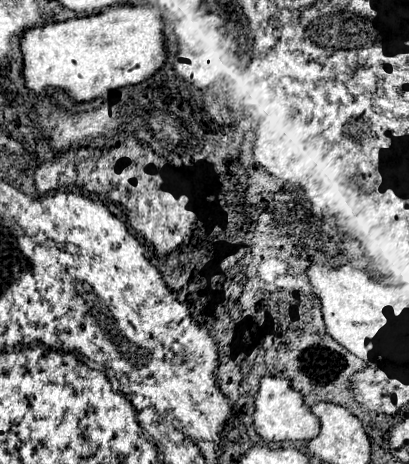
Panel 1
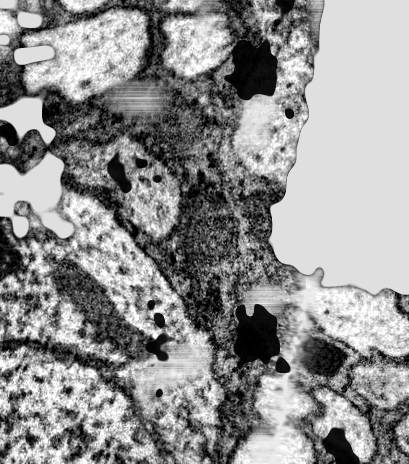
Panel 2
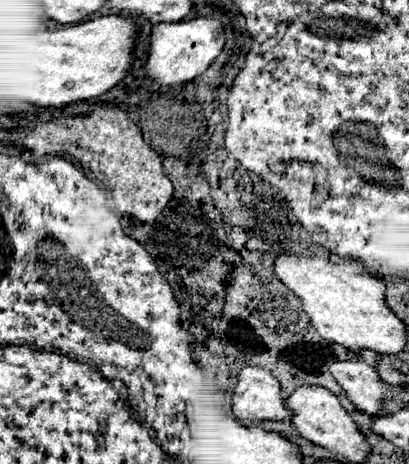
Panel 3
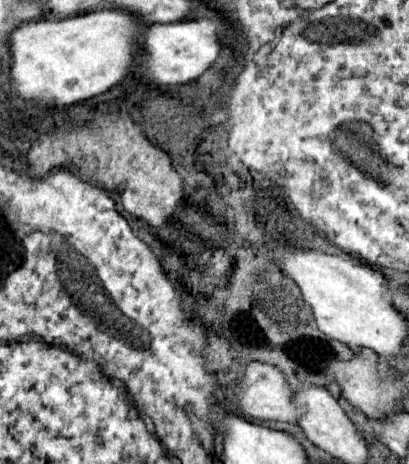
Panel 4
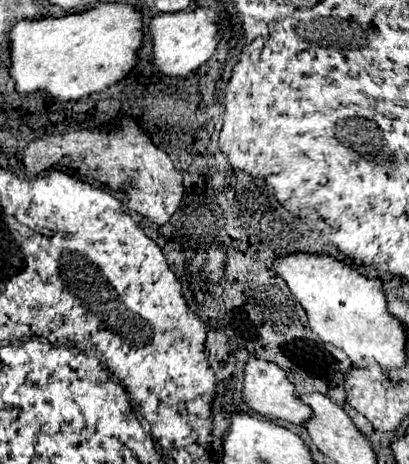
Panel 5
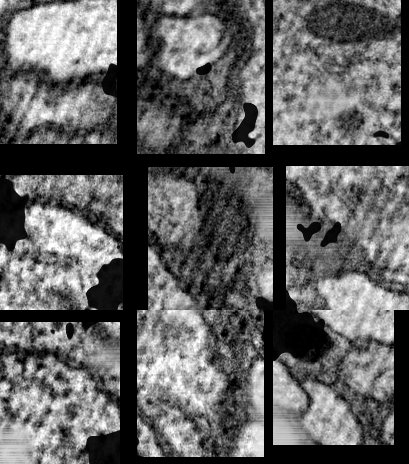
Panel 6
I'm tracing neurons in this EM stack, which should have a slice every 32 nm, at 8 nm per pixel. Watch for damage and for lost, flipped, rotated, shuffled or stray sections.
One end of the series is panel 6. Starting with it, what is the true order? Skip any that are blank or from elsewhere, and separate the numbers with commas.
6, 1, 2, 5, 4, 3

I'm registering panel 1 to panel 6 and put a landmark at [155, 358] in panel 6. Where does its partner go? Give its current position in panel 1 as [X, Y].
[162, 382]

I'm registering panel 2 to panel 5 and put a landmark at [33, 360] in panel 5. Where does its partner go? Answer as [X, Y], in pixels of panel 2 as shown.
[24, 367]

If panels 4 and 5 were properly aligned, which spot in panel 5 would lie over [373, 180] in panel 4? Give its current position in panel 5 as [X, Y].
[384, 172]

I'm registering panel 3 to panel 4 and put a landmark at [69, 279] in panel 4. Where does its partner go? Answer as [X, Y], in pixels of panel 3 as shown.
[58, 286]

